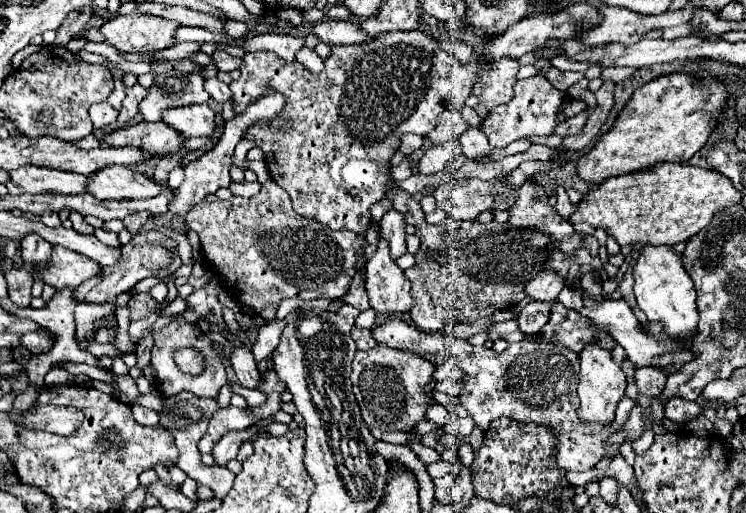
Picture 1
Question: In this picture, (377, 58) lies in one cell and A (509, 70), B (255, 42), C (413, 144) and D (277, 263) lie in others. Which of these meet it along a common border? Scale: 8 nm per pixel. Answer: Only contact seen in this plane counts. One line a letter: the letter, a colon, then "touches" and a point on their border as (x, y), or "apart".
A: touches (487, 68)
B: touches (275, 53)
C: touches (407, 134)
D: touches (310, 217)

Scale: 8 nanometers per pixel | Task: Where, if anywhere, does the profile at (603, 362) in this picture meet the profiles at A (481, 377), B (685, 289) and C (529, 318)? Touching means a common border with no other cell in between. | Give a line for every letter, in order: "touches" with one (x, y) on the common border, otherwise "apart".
A: touches (579, 398)
B: apart
C: apart

